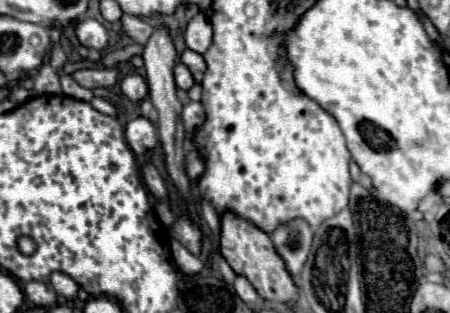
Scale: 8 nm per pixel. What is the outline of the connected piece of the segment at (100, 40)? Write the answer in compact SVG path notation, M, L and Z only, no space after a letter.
M80 19L74 25L74 35L84 47L94 47L102 51L108 45L108 31L96 19Z

